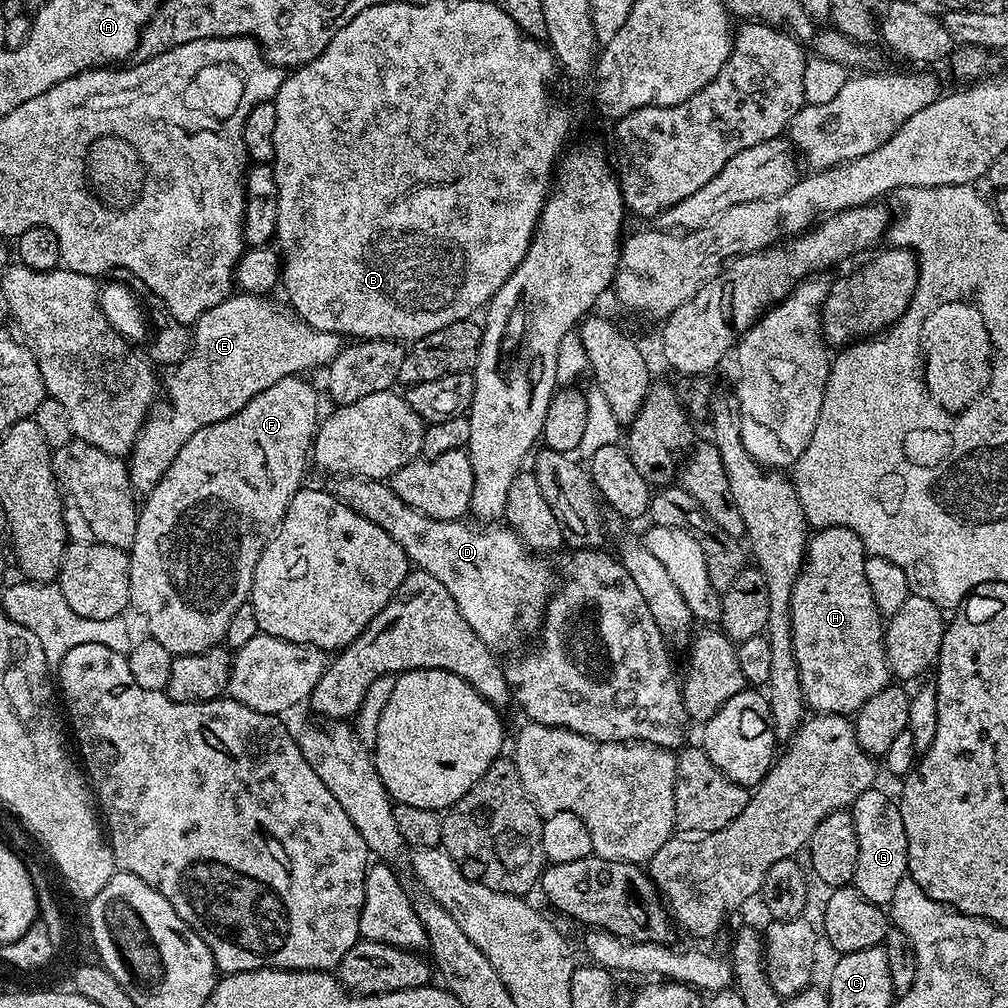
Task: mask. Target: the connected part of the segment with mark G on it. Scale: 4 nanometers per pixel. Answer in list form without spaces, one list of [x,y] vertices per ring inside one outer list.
[[[876,786],[868,788],[852,803],[850,809],[854,830],[858,830],[858,866],[854,886],[870,902],[888,906],[894,898],[898,882],[908,876],[908,847],[899,803],[878,789]]]

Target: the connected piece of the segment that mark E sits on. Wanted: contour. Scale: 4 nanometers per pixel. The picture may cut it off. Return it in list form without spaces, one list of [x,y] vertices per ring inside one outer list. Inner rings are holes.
[[[241,291],[218,302],[218,306],[206,310],[196,320],[190,332],[192,347],[188,349],[187,356],[169,371],[172,373],[165,380],[163,377],[162,388],[163,391],[164,388],[168,391],[168,404],[161,403],[145,420],[143,426],[140,427],[140,433],[136,436],[136,445],[127,457],[128,477],[137,493],[151,492],[154,485],[162,478],[162,474],[166,474],[170,462],[174,462],[178,450],[186,446],[188,439],[199,428],[205,428],[214,422],[222,422],[238,414],[238,410],[242,410],[242,406],[246,406],[250,398],[262,394],[266,386],[274,386],[278,378],[308,374],[311,368],[323,369],[340,353],[341,336],[333,332],[314,330],[306,321],[300,319],[291,307],[283,303],[282,305],[275,304],[274,301],[268,299],[272,298]]]

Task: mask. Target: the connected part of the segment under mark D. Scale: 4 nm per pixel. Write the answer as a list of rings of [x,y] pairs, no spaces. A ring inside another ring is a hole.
[[[338,476],[331,482],[332,495],[362,514],[362,518],[374,522],[374,526],[382,526],[419,571],[434,574],[450,590],[450,598],[454,598],[462,618],[470,622],[470,630],[493,650],[541,631],[544,611],[554,595],[552,572],[511,528],[496,522],[477,526],[464,520],[430,518],[402,502],[391,483],[382,480]]]

